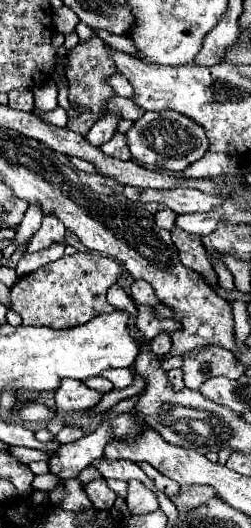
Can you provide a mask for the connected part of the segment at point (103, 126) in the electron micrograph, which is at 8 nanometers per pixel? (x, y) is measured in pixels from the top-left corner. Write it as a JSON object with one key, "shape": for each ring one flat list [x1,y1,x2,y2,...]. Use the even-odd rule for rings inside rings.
{"shape":[[105,115,101,121,97,121,91,131,85,135,85,139,95,145,95,147,101,147,103,143,107,143,113,135,115,135,115,127,119,123,119,117,115,115]]}

